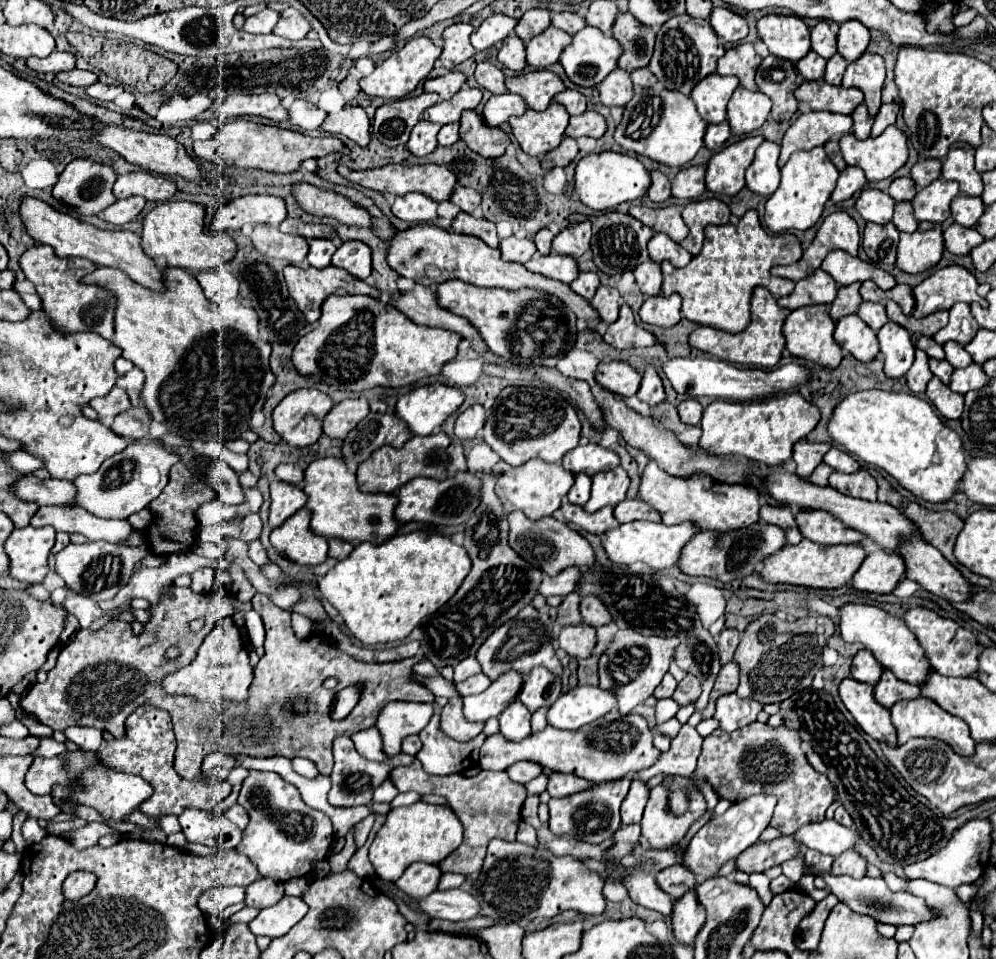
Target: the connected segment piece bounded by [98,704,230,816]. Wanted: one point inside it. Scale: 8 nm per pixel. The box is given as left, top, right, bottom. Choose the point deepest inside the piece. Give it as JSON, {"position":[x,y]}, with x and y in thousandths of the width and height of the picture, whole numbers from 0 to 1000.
{"position":[149,782]}

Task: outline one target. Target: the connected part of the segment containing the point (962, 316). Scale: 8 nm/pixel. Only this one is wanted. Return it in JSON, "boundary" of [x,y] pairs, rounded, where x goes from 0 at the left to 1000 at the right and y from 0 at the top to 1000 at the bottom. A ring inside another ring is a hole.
{"boundary":[[[958,317],[954,321],[952,338],[940,346],[938,355],[942,359],[950,359],[952,355],[958,355],[962,359],[972,359],[980,350],[982,344],[984,344],[984,340],[976,330],[974,319],[972,317]]]}

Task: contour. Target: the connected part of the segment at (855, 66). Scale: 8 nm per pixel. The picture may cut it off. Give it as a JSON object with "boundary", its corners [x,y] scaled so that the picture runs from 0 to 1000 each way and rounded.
{"boundary":[[[867,54],[861,63],[851,67],[845,90],[863,92],[867,96],[867,106],[871,111],[873,121],[880,121],[884,113],[884,94],[886,94],[888,81],[890,81],[888,60],[876,54]]]}

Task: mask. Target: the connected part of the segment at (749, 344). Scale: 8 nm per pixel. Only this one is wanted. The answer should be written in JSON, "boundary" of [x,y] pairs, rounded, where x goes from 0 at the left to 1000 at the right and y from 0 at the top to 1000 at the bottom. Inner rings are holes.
{"boundary":[[[759,300],[755,307],[755,336],[751,338],[751,342],[747,342],[747,346],[735,348],[735,346],[725,346],[721,342],[713,342],[713,340],[701,340],[693,348],[693,361],[713,367],[729,377],[775,384],[781,380],[785,365],[789,361],[789,355],[785,350],[785,338],[791,327],[793,327],[793,323],[783,321],[779,311],[769,300]]]}

